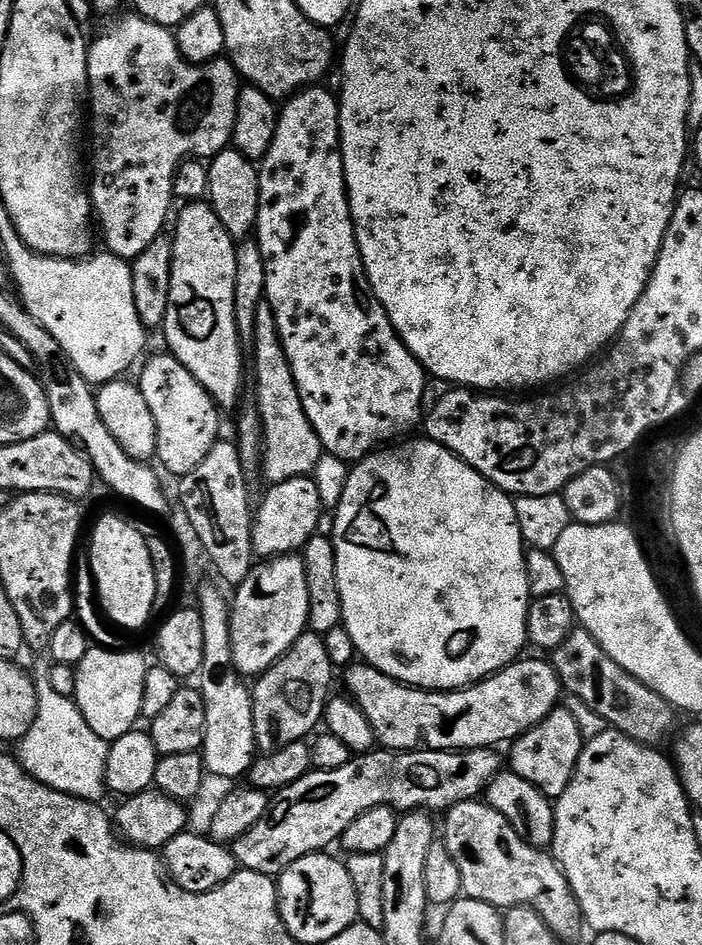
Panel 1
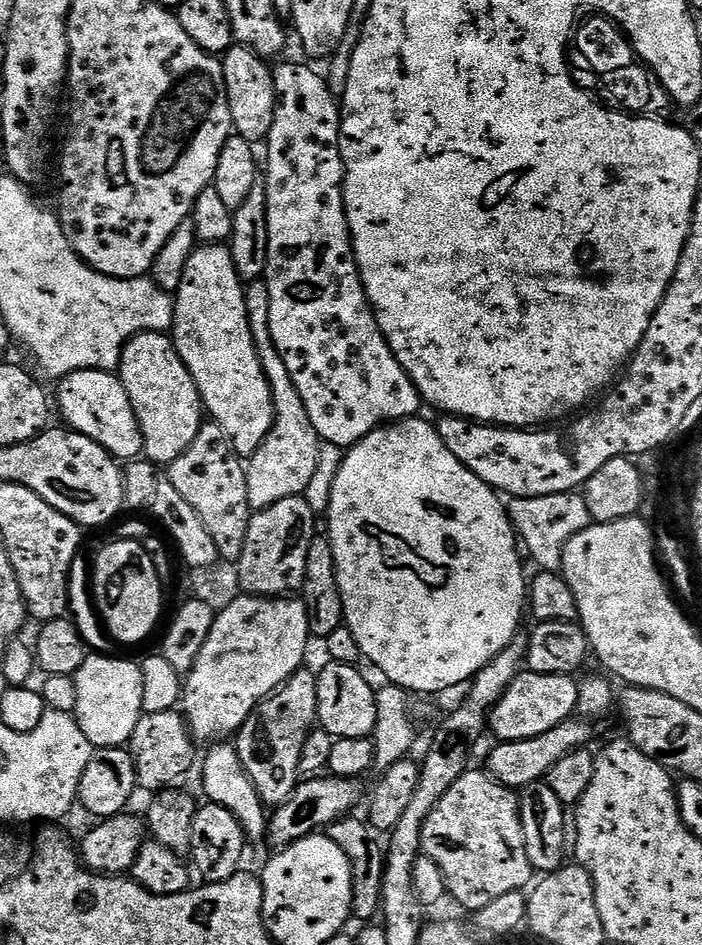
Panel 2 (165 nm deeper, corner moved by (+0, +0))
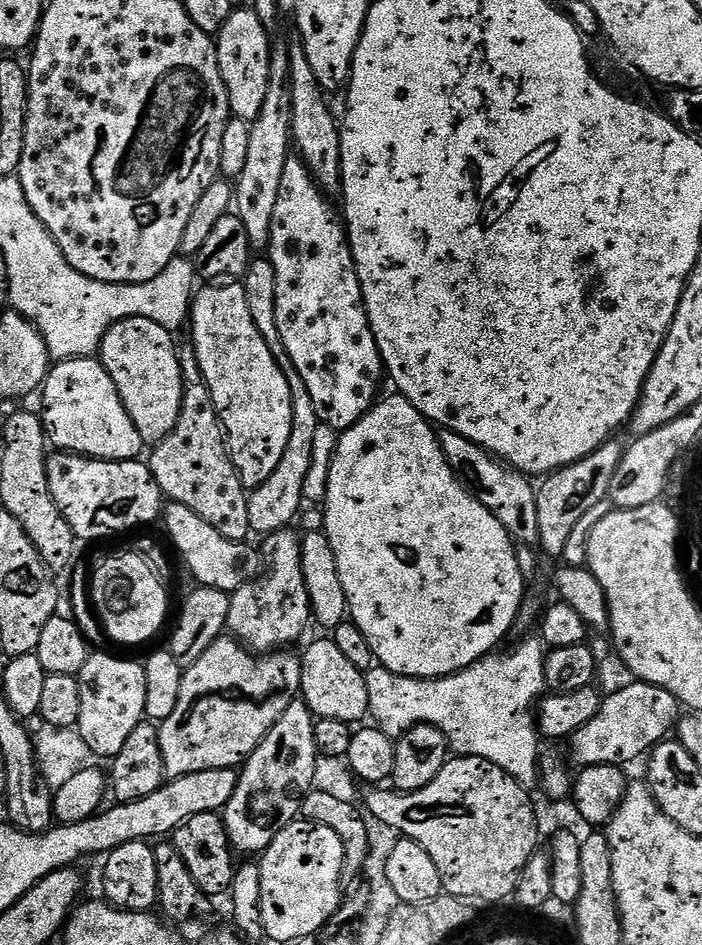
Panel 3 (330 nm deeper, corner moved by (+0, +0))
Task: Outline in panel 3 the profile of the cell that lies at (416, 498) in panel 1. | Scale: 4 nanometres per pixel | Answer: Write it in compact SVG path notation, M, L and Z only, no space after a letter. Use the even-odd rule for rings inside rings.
M391 395L373 404L361 420L339 433L336 453L327 465L328 489L324 492L322 530L328 535L330 550L334 550L334 558L338 562L338 578L342 578L342 590L346 590L348 616L351 623L356 624L362 634L366 634L366 642L370 642L375 663L394 674L432 680L435 676L449 676L469 668L474 661L489 655L508 631L513 631L516 615L526 595L526 574L518 566L517 545L506 526L502 526L502 522L498 522L498 518L494 518L494 514L490 514L490 510L486 510L486 506L482 506L482 502L478 502L452 473L452 467L444 457L437 429L405 396Z

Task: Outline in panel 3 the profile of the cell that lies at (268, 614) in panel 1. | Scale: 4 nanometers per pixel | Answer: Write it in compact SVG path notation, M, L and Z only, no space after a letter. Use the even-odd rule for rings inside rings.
M235 638L215 640L198 662L184 669L178 706L159 725L165 773L175 778L213 766L243 765L286 706L297 699L301 682L300 656L292 650L255 656Z

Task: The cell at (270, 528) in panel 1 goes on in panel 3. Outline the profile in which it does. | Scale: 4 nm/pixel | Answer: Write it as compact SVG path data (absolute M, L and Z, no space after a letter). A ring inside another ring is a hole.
M286 527L263 537L262 556L266 567L255 580L242 585L228 598L227 631L256 654L267 654L292 646L312 620L310 598L302 578L301 537L295 536L292 531L291 527Z

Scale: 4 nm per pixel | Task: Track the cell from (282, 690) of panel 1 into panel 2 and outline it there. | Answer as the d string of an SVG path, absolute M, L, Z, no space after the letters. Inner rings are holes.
M301 666L281 688L266 697L256 709L254 718L235 733L234 745L249 782L265 806L279 806L290 798L301 779L300 762L309 732L317 727L317 673Z

